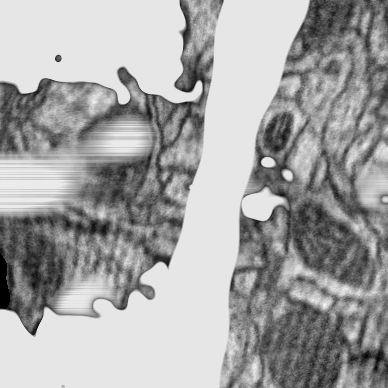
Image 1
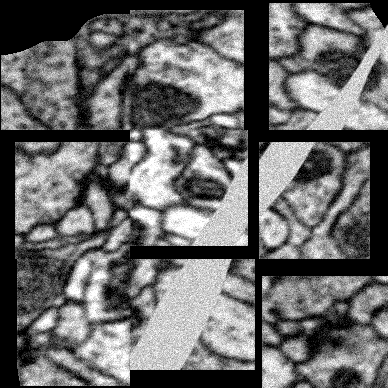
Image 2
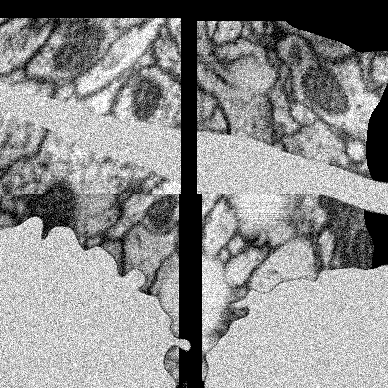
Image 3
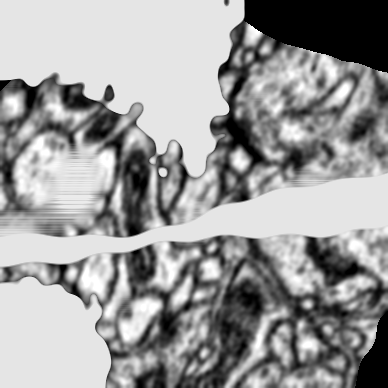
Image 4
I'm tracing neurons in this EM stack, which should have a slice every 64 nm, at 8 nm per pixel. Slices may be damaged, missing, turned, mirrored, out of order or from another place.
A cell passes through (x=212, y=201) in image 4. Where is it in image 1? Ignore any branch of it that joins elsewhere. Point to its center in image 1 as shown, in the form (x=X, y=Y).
(x=182, y=188)

